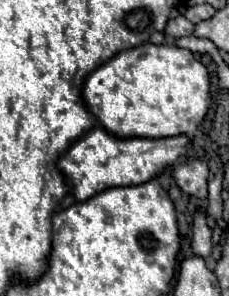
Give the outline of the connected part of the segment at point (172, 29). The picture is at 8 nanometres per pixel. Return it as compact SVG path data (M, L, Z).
M177 17L177 19L171 19L165 27L165 33L171 35L171 37L187 37L195 31L195 25L189 23L185 17Z

